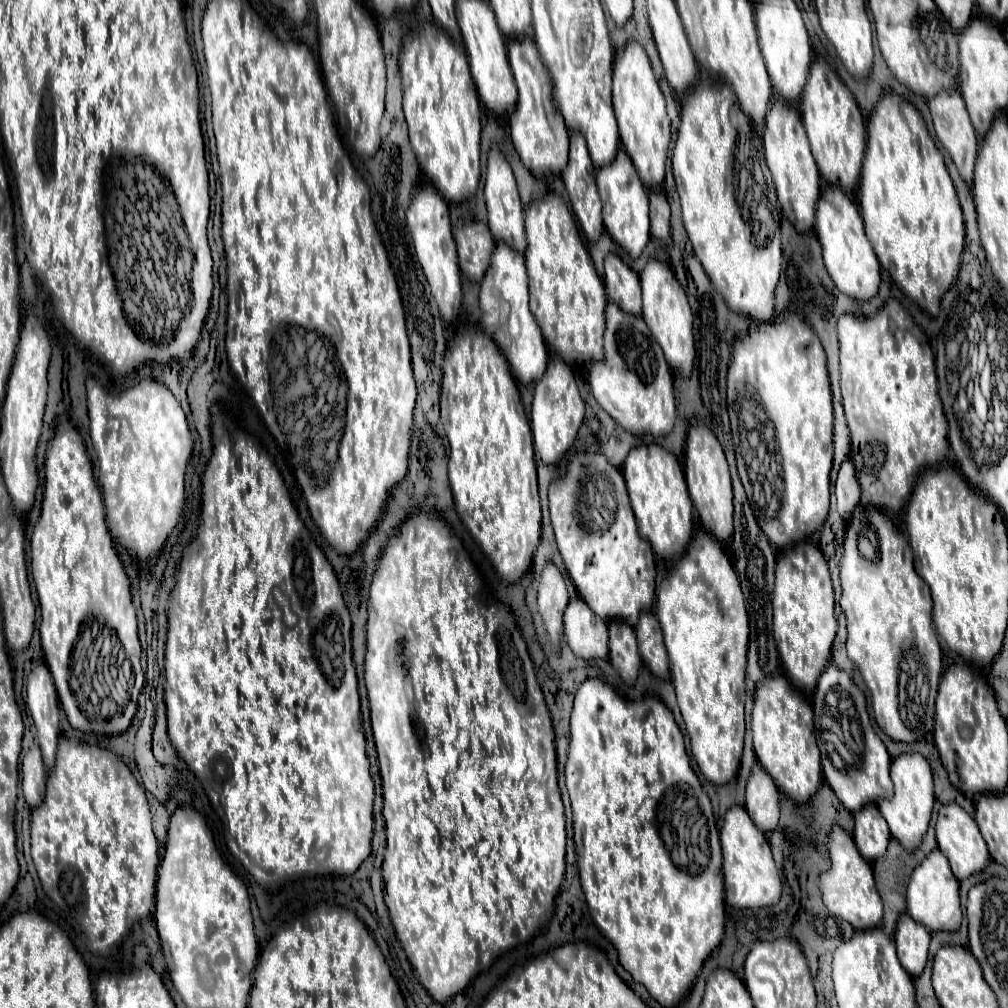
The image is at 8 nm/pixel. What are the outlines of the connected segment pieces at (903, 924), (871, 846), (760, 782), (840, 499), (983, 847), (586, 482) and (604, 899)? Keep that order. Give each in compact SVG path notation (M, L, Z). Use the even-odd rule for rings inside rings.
M903 913L903 917L899 917L897 921L893 939L897 945L897 957L901 965L907 969L907 973L913 977L921 975L929 953L927 929L923 929L923 925L919 925L917 921L911 921L911 917Z
M865 805L859 813L855 813L853 841L867 861L875 861L877 857L881 857L887 851L889 839L891 833L887 821L877 805Z
M755 763L747 779L747 801L745 809L755 825L763 833L771 833L779 819L779 789L775 787L771 775Z
M849 455L841 463L841 469L839 469L839 475L835 481L835 493L837 493L837 505L839 505L841 517L849 519L853 507L859 503L859 497L861 497L855 465Z
M957 803L941 805L939 819L937 819L937 843L939 843L941 853L949 859L951 869L953 869L953 873L959 881L963 881L969 875L985 869L985 865L989 861L987 843L983 841L983 837L979 833L979 827L975 825L975 819Z
M577 453L567 465L567 473L551 483L549 509L557 547L561 551L567 573L577 587L577 593L603 621L623 619L629 625L637 625L639 613L643 609L649 611L655 599L655 553L651 553L651 545L639 537L621 471L613 467L601 453Z
M599 679L583 681L571 715L565 777L573 807L579 877L591 917L617 947L619 961L633 979L643 983L663 1007L675 1007L689 991L701 963L723 939L725 899L713 807L689 763L671 709L657 697L627 701Z

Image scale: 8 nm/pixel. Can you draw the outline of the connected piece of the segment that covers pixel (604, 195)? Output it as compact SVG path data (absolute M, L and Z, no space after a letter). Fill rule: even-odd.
M619 147L617 157L611 165L597 169L597 189L603 201L603 223L609 231L609 235L631 255L639 257L649 241L649 201L643 181L639 181L639 175L635 173L635 167L631 165L631 159L627 157L627 151Z

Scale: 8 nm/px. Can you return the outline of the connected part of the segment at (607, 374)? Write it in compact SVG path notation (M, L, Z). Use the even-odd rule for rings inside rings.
M615 303L605 309L605 355L589 365L589 385L597 403L629 433L651 433L655 437L671 433L677 417L673 397L673 373L665 363L661 347L655 343L645 321L623 313Z

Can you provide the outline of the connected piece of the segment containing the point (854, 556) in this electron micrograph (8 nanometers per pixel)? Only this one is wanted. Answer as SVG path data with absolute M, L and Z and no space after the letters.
M863 507L861 511L855 511L853 517L867 517L873 529L877 531L879 539L879 551L881 557L877 561L865 561L859 559L857 551L857 537L859 537L859 523L863 519L849 521L845 531L845 543L843 543L843 559L841 559L841 609L847 617L847 653L849 659L857 665L861 671L873 701L873 713L877 725L893 739L893 741L919 741L925 739L933 729L933 715L935 715L935 697L941 681L941 669L943 669L943 653L939 645L939 637L935 633L935 627L931 625L931 593L927 589L927 583L921 581L921 577L915 573L913 565L913 551L895 523L875 507Z

